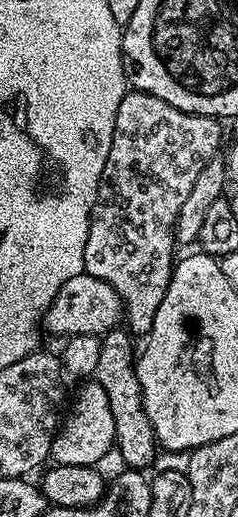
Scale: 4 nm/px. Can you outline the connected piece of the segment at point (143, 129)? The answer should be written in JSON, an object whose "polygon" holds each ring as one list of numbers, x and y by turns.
{"polygon":[[131,89,124,100,120,100,112,148,98,181,98,195,90,209,88,240,84,244,84,271,116,288,121,296,126,326,131,335,138,334,142,338,150,333,156,311,164,300,164,292,168,292,176,265,174,225,184,200,188,200,188,192,192,192,192,184,196,184,196,176,200,176,211,158,219,153,222,126,219,119,172,108,172,104,143,90]]}

